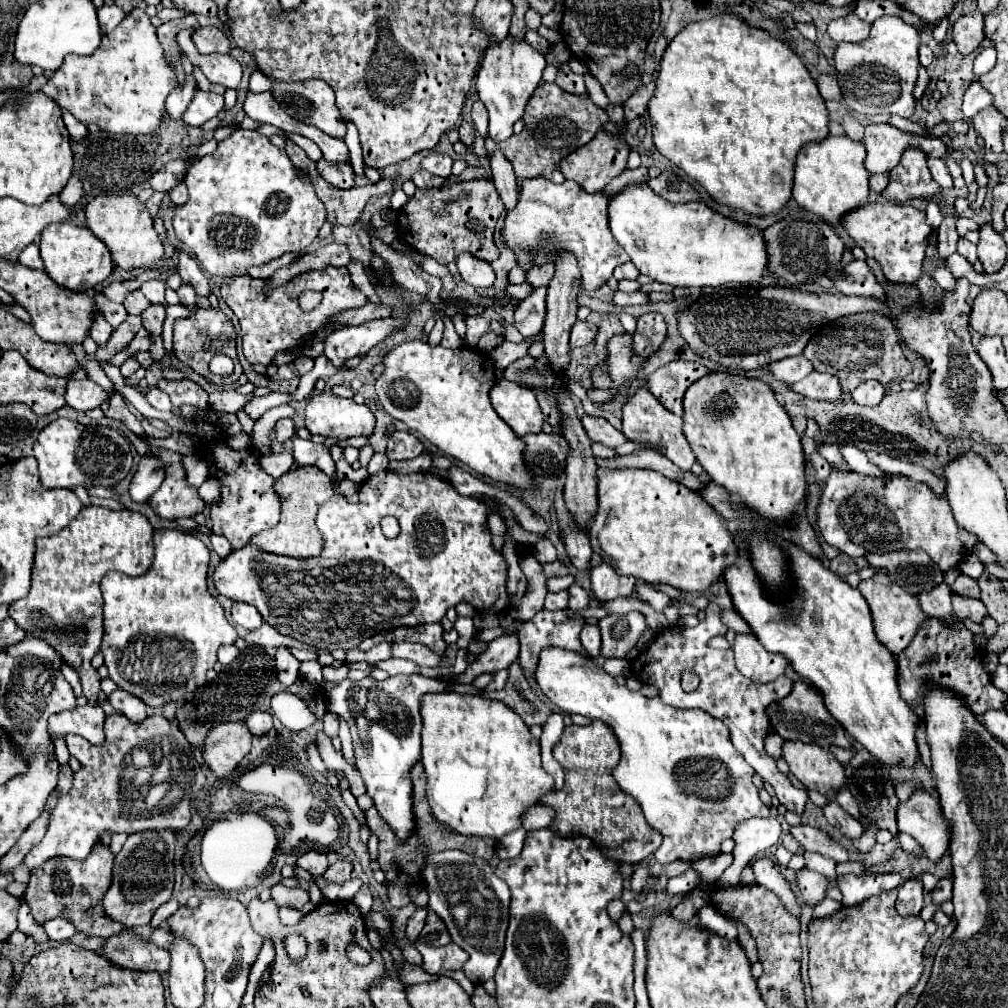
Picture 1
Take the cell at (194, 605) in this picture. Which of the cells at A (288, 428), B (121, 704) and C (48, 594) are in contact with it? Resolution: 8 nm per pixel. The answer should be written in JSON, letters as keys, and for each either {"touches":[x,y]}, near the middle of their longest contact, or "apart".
{"A":"apart","B":{"touches":[134,695]},"C":{"touches":[124,574]}}

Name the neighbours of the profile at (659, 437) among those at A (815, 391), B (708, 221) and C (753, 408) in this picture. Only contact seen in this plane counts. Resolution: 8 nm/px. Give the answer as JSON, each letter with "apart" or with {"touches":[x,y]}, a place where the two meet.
{"A":"apart","B":"apart","C":{"touches":[686,439]}}

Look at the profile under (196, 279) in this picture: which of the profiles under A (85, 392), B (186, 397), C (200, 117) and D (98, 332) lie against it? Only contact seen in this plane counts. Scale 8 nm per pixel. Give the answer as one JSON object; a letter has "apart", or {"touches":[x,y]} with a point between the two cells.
{"A":"apart","B":"apart","C":"apart","D":"apart"}

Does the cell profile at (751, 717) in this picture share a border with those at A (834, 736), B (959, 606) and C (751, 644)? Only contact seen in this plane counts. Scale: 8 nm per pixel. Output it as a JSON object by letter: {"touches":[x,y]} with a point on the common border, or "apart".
{"A":{"touches":[776,701]},"B":"apart","C":{"touches":[747,676]}}

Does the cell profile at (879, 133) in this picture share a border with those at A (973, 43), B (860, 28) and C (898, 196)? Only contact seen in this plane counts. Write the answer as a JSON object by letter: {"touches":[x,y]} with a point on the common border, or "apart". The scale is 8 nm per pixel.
{"A":"apart","B":"apart","C":{"touches":[909,148]}}

